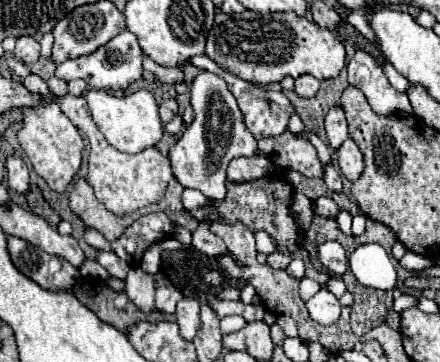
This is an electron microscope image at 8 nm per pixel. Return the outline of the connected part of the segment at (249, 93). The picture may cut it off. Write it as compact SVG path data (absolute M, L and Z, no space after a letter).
M201 54L201 56L193 56L193 60L187 60L189 64L201 68L201 70L207 70L207 72L215 72L219 74L221 78L225 78L225 82L229 84L229 90L233 92L235 100L239 102L239 108L245 116L245 124L247 128L251 130L251 134L255 138L267 138L267 136L277 136L277 134L283 134L287 130L287 122L289 122L289 116L293 112L293 106L291 102L285 98L283 92L273 92L273 90L267 90L263 86L257 86L257 84L251 84L251 82L245 82L237 76L233 76L231 72L225 72L225 68L221 68L219 64L215 64L213 60L209 60L209 56Z

